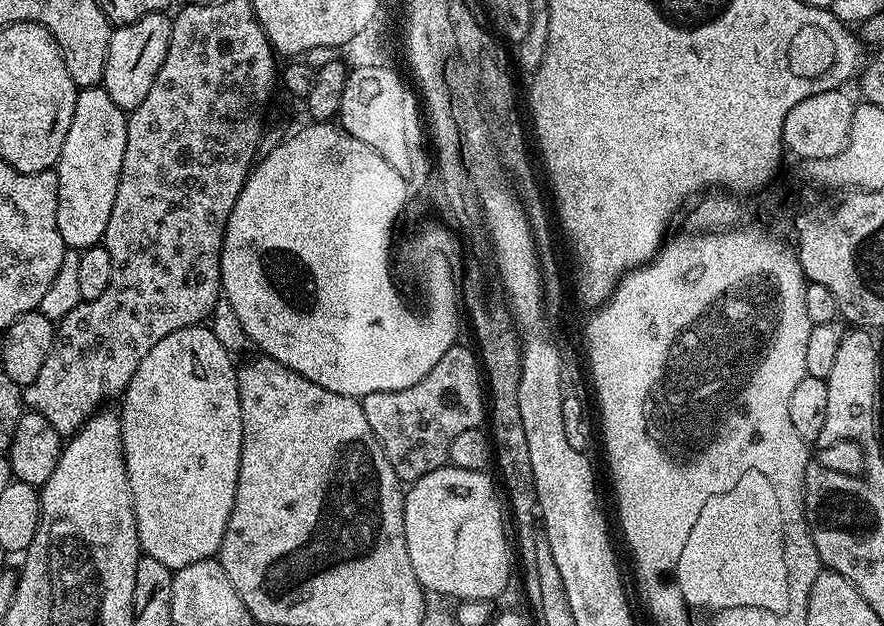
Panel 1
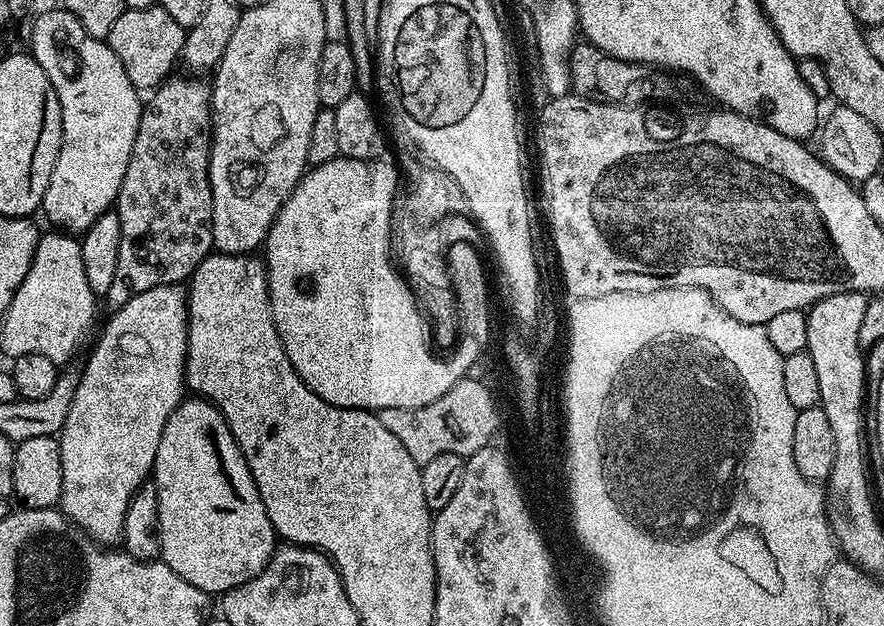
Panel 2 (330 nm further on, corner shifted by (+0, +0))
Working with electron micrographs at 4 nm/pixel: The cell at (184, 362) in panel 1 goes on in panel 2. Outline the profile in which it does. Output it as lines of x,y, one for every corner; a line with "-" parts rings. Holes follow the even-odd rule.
192,398
196,400
188,399
181,399
180,404
170,414
170,418
162,430
162,438
158,442
158,450
156,451
156,462
154,465
154,480
156,476
156,481
154,481
154,487
156,489
156,497
158,498
160,559
163,560
166,566
170,566
170,570
174,570
174,574
178,574
178,578
186,578
186,582
190,582
190,586
198,586
198,590
209,594
223,594
234,590
238,586
242,586
246,582
250,582
250,578
262,574
262,570
270,562
272,553
278,547
278,537
274,526
270,522
270,518
266,514
266,506
258,494
258,486
250,474
250,466
246,462
246,458
242,454
234,434
230,430
226,418
212,401
203,398

